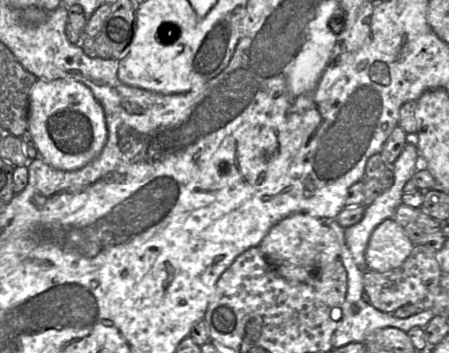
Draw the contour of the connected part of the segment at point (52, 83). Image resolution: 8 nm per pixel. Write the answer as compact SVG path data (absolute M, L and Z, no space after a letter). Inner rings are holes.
M36 80L29 94L27 131L38 149L38 158L63 172L76 172L90 165L108 140L103 107L87 86L74 80Z

